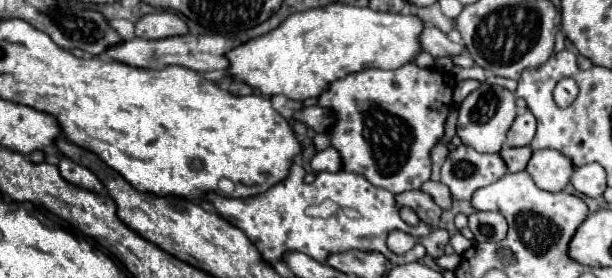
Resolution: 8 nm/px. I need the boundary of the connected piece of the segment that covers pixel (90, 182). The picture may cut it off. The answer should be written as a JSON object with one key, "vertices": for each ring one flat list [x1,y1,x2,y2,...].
{"vertices":[[63,157,61,163,59,163,59,171,61,171,61,177,77,187,85,187,87,191,93,191,93,193,101,193,103,191,103,183,83,165,77,165,73,163,71,159]]}

